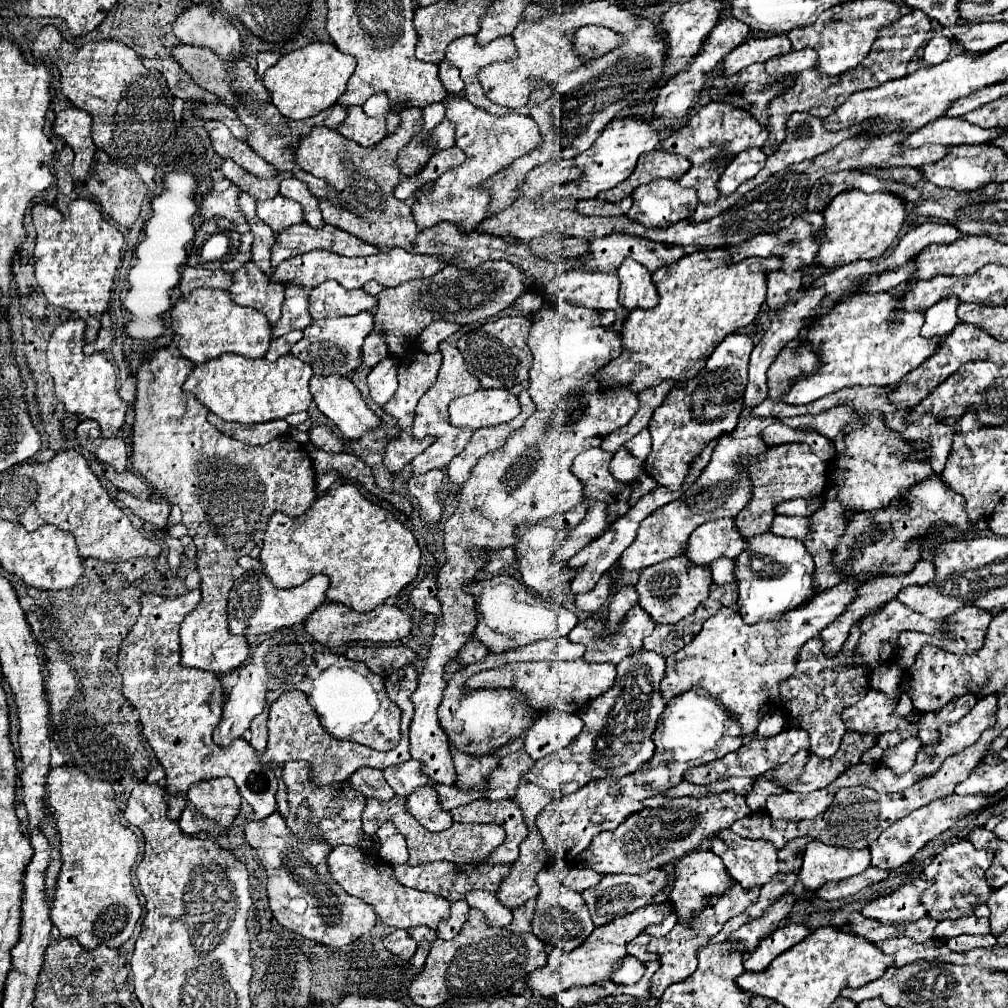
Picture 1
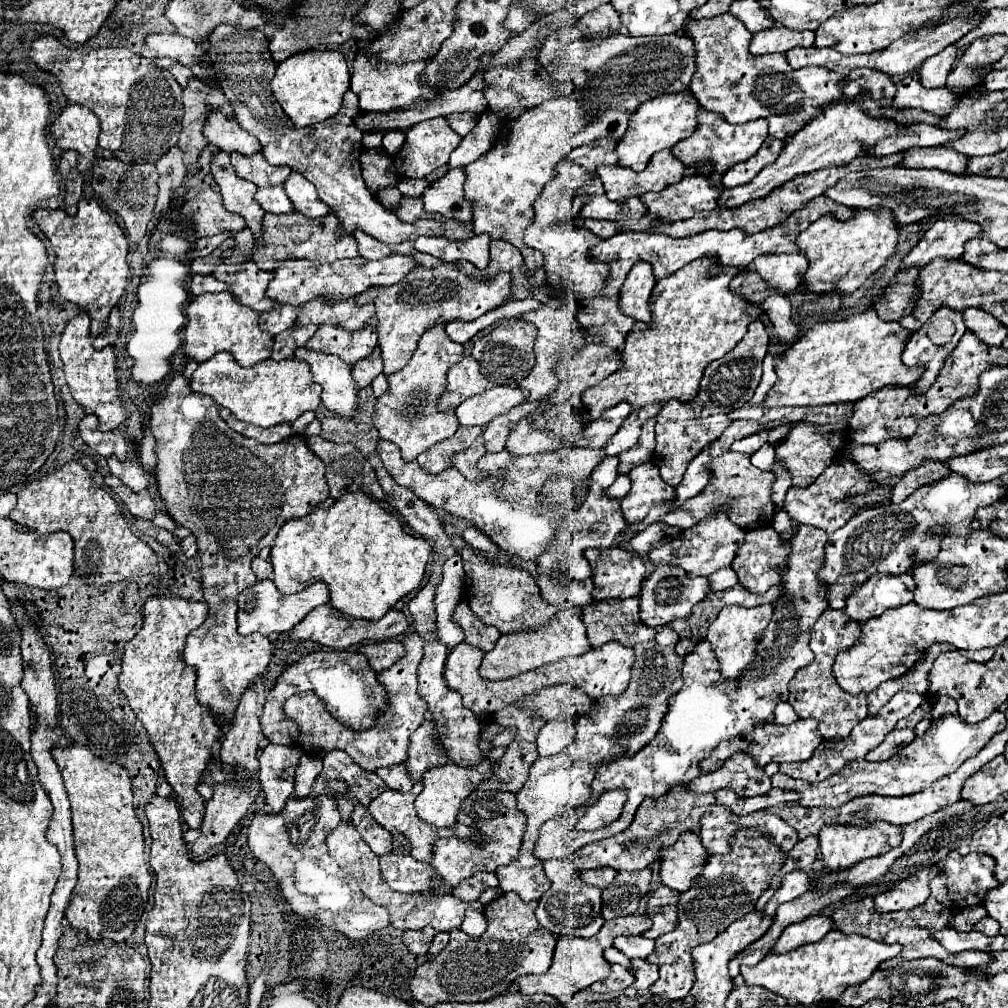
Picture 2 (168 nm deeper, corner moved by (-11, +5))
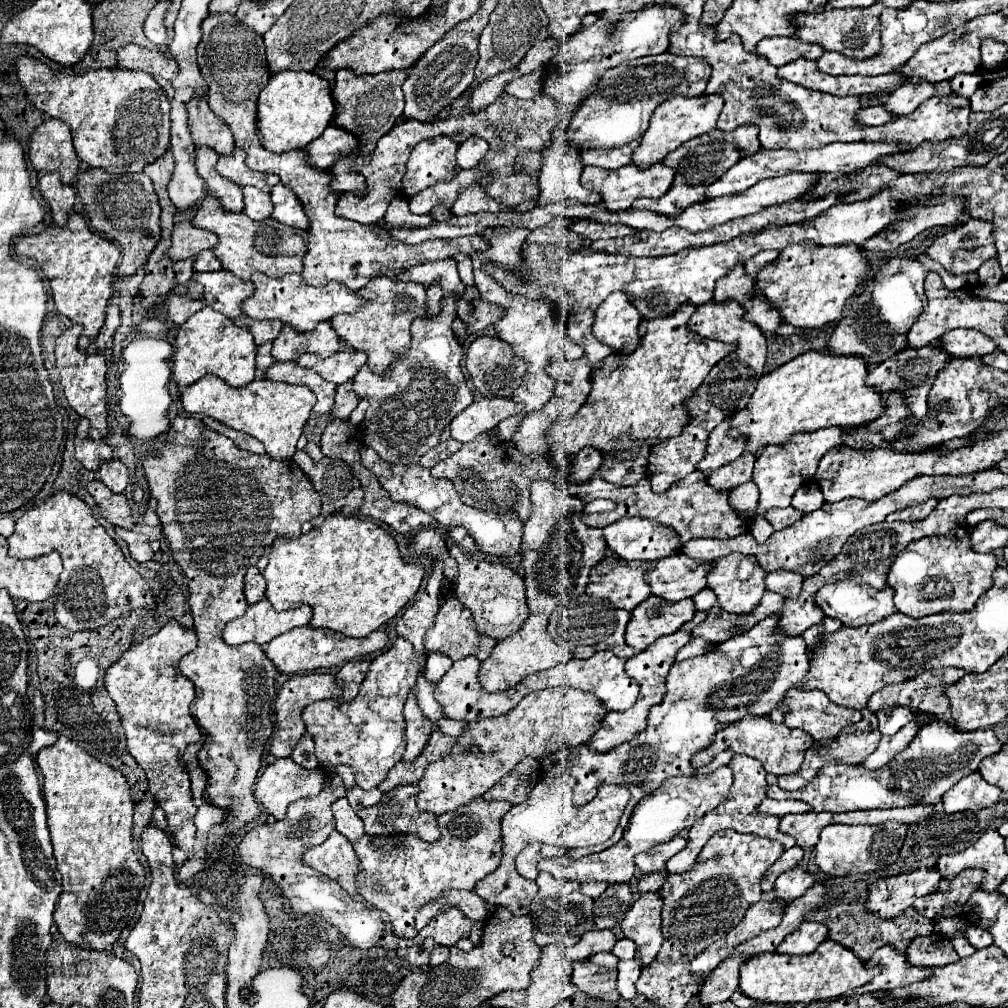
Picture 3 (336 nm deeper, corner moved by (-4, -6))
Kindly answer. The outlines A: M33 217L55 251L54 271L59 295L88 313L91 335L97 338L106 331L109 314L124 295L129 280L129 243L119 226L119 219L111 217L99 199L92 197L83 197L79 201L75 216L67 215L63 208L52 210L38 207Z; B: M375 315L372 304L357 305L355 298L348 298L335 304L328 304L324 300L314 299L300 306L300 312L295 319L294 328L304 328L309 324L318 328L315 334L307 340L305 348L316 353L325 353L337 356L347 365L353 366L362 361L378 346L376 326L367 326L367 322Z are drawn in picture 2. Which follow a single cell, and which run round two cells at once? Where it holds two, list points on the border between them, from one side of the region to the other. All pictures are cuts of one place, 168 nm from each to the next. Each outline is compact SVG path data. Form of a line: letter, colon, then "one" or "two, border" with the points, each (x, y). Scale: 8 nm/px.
A: one
B: two, border (366, 325), (354, 331), (348, 331), (335, 324), (328, 323), (318, 326)

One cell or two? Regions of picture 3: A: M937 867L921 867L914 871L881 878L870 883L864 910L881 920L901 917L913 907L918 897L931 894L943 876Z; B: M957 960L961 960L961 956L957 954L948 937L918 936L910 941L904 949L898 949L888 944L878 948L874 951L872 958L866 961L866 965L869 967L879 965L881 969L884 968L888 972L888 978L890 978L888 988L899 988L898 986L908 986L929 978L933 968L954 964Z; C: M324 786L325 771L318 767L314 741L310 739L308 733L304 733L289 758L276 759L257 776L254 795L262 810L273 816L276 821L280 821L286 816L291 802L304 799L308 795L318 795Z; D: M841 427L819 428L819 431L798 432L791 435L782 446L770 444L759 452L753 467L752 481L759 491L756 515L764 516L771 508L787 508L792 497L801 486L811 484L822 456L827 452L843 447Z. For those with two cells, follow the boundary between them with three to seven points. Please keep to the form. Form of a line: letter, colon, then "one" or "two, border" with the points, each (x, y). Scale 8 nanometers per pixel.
A: one
B: two, border (904, 949), (905, 958), (910, 963), (916, 966), (933, 967)
C: two, border (289, 757), (307, 769), (317, 767)
D: one

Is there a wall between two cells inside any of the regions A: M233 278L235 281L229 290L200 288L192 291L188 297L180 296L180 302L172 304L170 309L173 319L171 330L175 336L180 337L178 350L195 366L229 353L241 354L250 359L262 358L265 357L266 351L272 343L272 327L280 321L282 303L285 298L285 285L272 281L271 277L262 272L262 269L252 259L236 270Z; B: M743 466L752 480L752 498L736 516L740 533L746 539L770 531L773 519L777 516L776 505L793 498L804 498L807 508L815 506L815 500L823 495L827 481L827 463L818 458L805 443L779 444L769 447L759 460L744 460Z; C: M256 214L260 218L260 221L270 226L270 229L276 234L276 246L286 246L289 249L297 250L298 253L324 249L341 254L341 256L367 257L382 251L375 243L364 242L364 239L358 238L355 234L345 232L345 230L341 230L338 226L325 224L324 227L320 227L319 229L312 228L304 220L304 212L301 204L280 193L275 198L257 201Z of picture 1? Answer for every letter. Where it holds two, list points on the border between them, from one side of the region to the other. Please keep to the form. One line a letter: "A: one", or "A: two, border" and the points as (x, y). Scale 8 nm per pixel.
A: two, border (229, 290), (230, 296), (237, 303), (259, 310), (272, 325)
B: one
C: two, border (304, 220), (302, 223), (295, 223), (276, 234)

